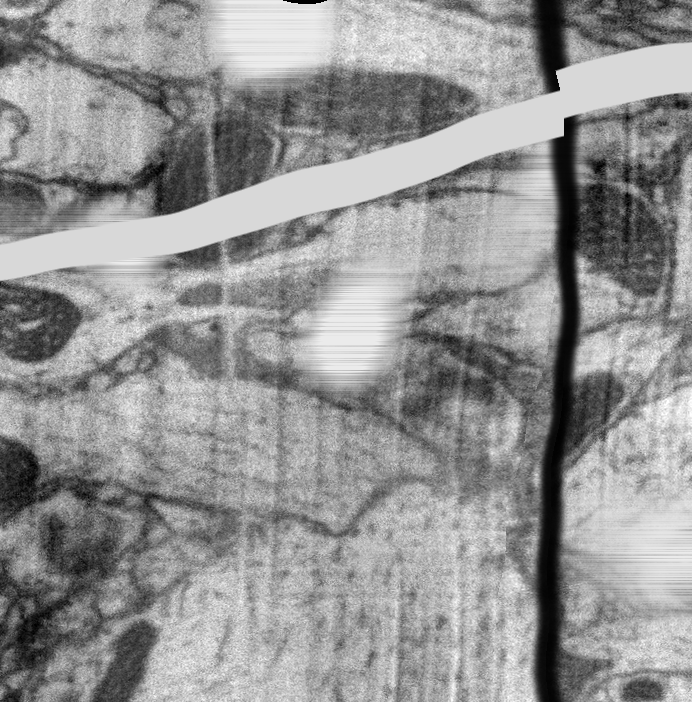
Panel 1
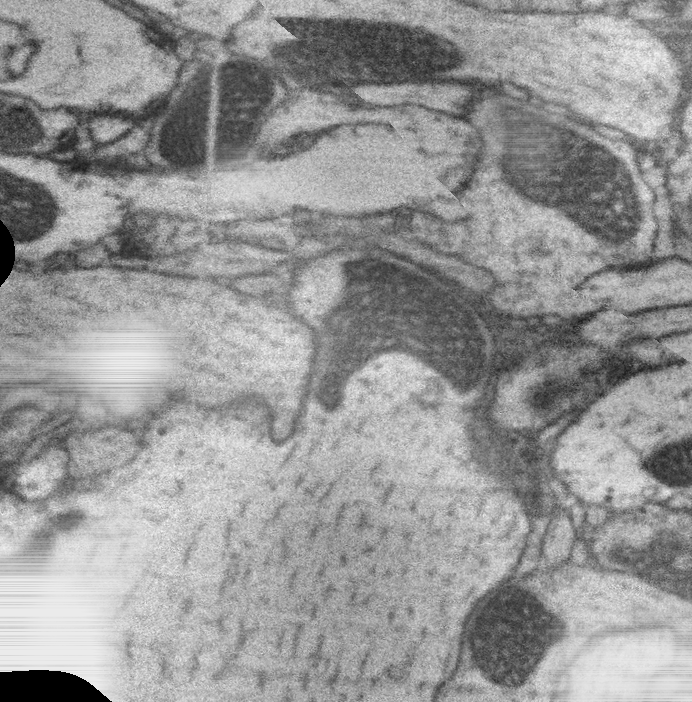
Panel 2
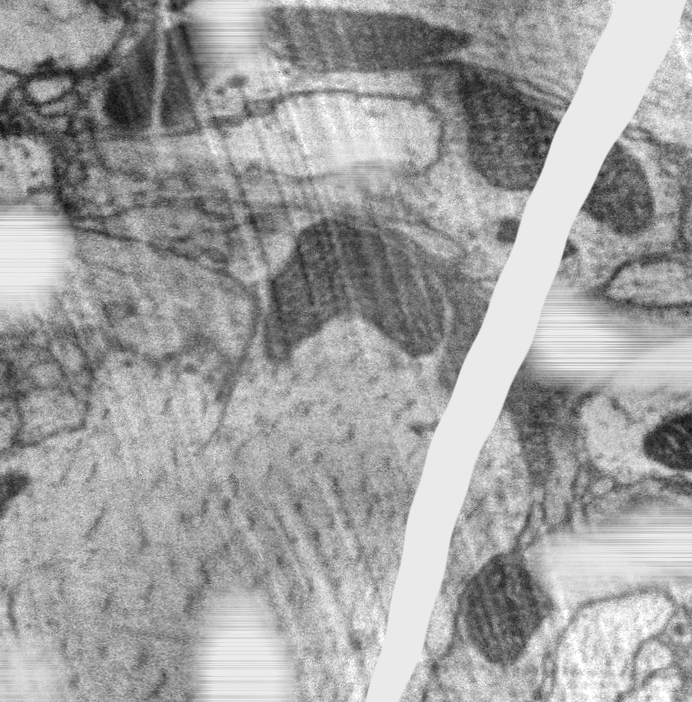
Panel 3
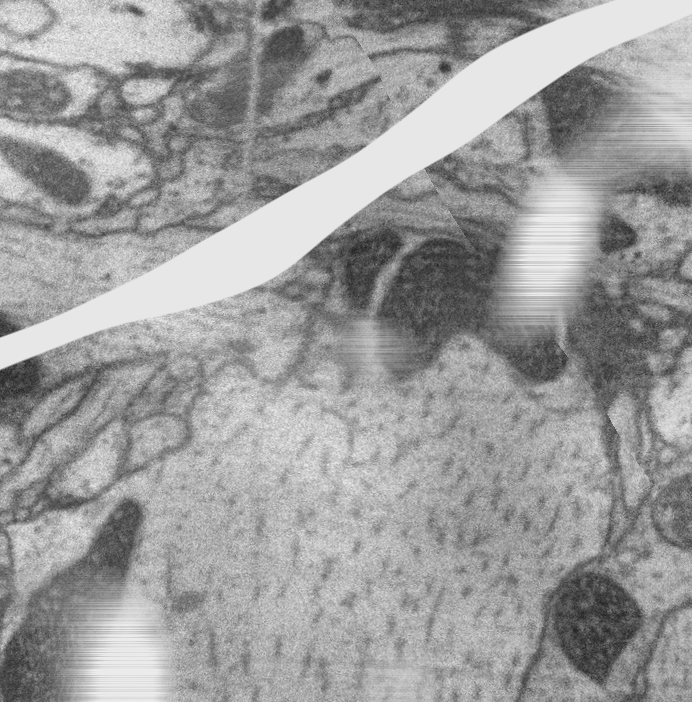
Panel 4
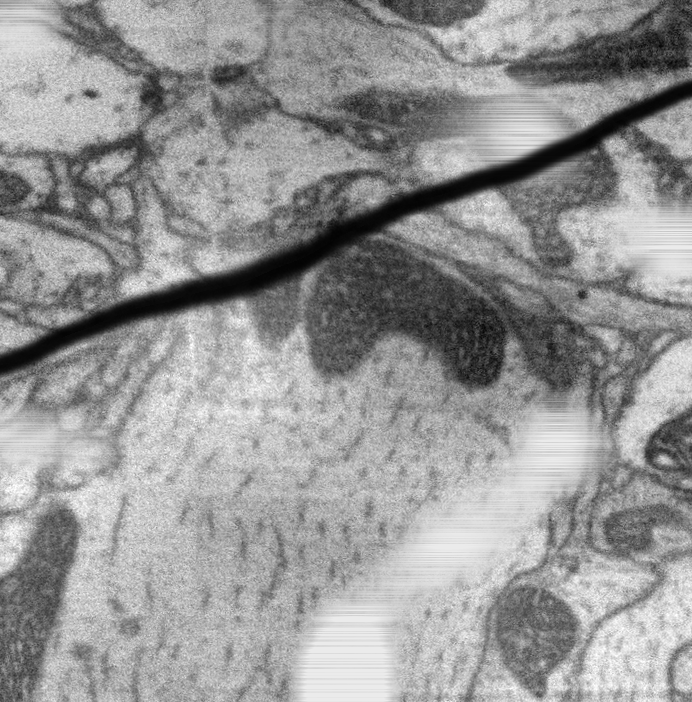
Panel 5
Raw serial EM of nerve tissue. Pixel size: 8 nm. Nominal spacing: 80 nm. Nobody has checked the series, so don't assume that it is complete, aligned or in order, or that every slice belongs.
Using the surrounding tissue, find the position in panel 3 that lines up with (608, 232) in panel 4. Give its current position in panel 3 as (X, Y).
(504, 227)

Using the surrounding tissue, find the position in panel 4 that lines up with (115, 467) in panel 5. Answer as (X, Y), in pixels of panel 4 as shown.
(175, 441)

